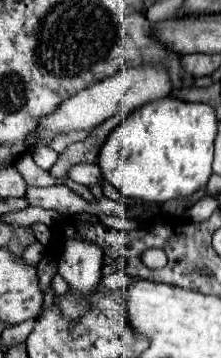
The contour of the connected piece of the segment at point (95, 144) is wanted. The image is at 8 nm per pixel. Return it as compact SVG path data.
M115 114L115 116L111 116L111 120L105 120L103 124L95 126L83 142L75 142L75 144L67 146L67 150L59 156L59 160L51 168L51 174L57 176L57 178L67 178L67 170L73 164L79 164L79 162L95 162L97 152L101 150L101 146L107 140L109 132L115 126L119 126L119 122L123 122L123 118L121 118L121 114Z

